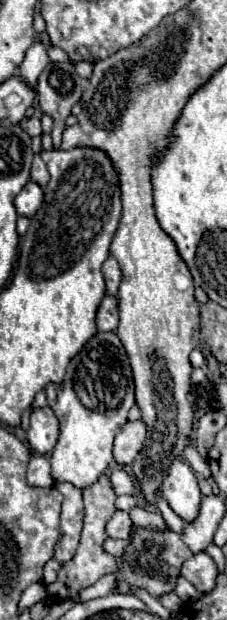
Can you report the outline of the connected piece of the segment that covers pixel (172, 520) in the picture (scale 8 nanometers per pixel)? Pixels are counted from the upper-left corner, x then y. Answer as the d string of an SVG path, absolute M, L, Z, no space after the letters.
M158 493L158 509L160 509L166 525L168 525L172 531L176 531L176 533L182 533L182 531L184 531L184 521L168 507L166 499L164 499L160 493Z

